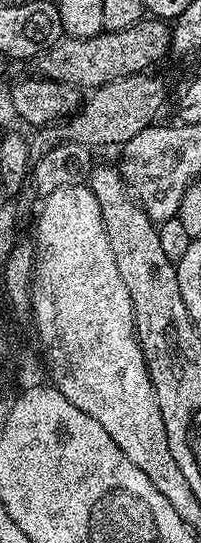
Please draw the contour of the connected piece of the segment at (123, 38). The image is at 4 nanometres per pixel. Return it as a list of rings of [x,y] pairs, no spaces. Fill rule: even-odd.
[[[145,16],[133,26],[117,32],[106,30],[93,38],[64,37],[49,50],[36,57],[36,71],[46,79],[72,85],[80,90],[92,90],[123,77],[144,73],[157,63],[171,46],[170,25],[163,19]]]

